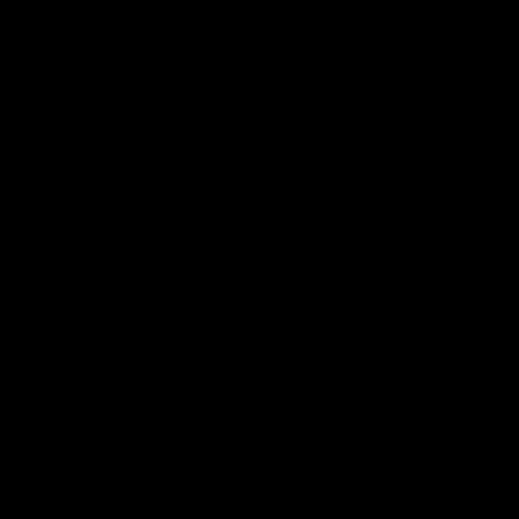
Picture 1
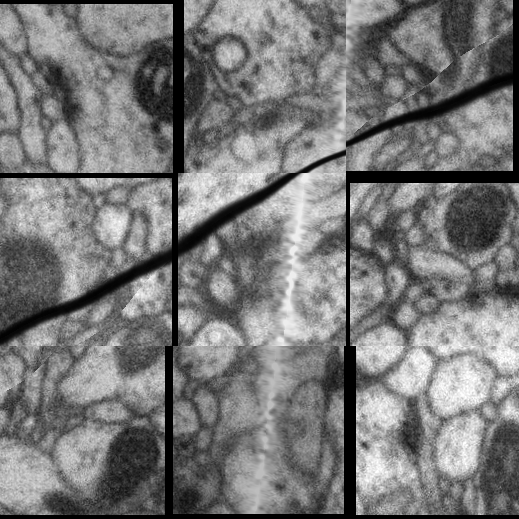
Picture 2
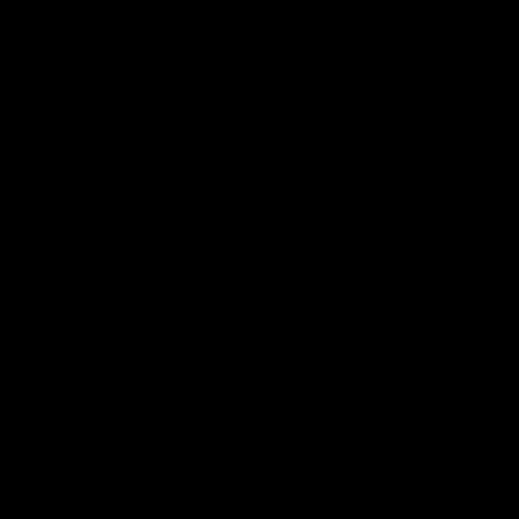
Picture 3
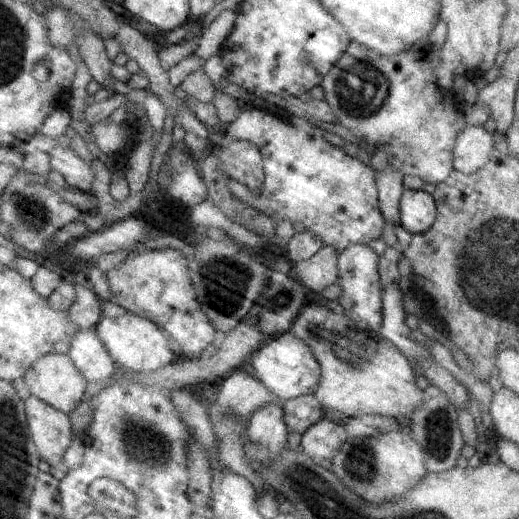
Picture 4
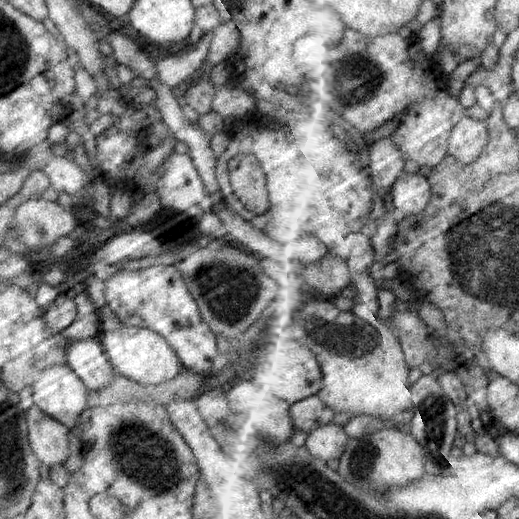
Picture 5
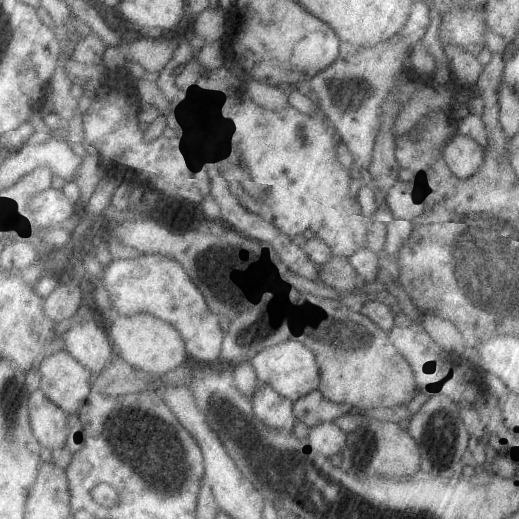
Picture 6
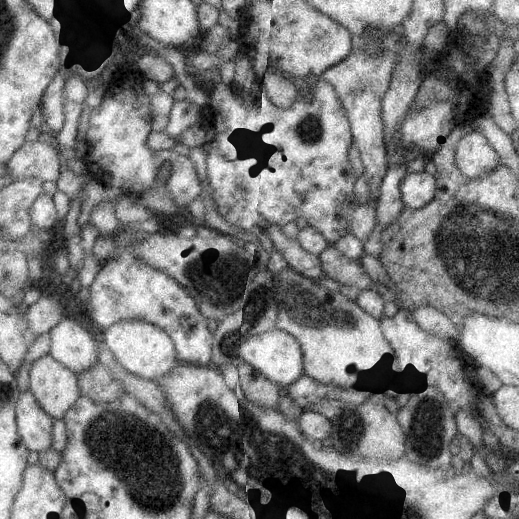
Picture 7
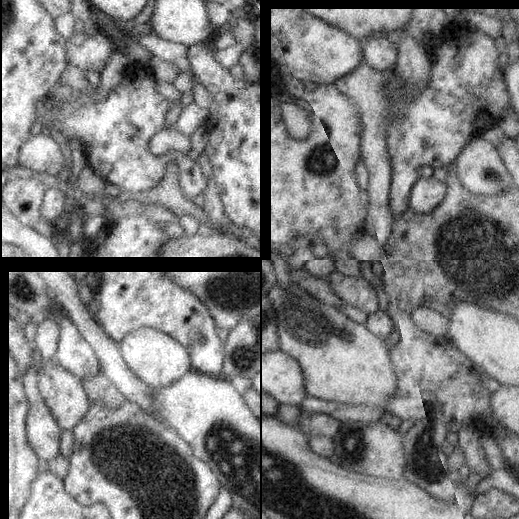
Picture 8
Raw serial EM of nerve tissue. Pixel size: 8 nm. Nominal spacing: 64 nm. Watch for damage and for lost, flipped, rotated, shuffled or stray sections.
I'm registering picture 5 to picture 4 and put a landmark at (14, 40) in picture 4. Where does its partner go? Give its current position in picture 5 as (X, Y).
(18, 54)

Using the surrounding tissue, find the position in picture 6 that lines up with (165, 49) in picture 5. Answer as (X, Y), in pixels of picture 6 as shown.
(152, 33)

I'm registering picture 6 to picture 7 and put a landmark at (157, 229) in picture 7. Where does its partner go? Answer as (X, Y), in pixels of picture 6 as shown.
(166, 221)

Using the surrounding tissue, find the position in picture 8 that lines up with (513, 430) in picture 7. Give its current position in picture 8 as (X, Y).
(510, 429)

